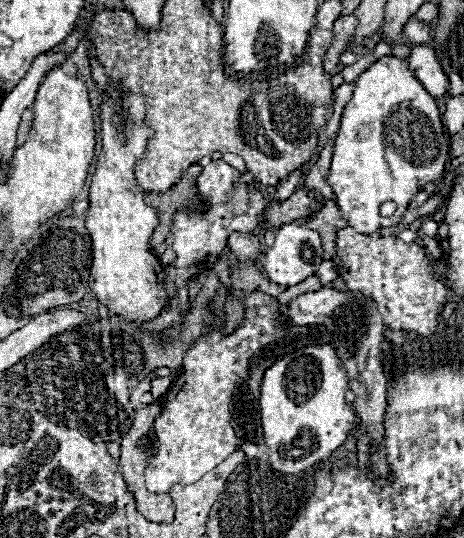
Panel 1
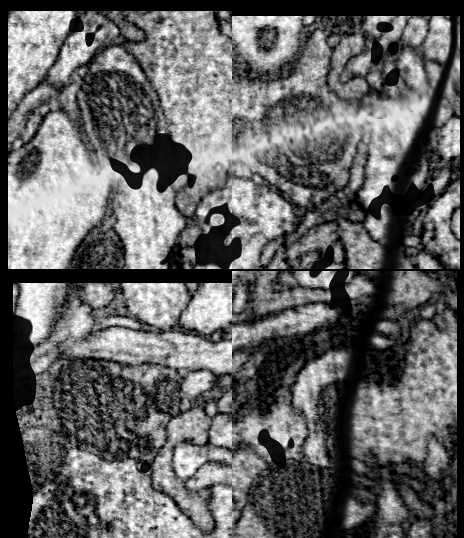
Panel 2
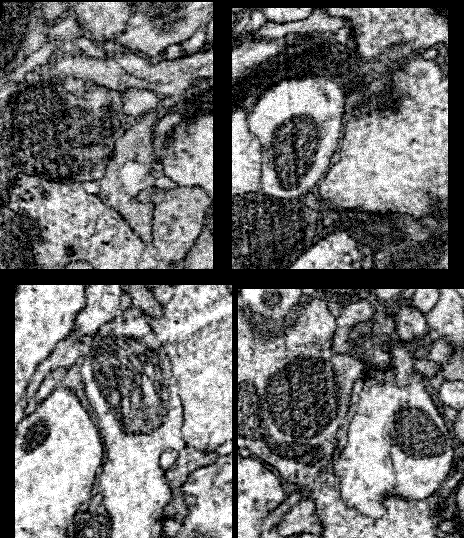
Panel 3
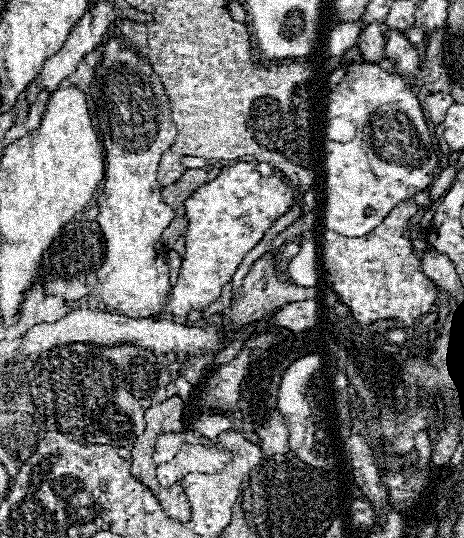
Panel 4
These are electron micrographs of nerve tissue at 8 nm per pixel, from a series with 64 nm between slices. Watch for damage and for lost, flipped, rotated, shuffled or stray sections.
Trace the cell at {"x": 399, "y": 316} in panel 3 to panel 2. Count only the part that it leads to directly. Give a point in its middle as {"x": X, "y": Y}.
{"x": 411, "y": 68}

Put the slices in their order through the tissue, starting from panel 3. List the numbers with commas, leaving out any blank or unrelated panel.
3, 2, 4, 1

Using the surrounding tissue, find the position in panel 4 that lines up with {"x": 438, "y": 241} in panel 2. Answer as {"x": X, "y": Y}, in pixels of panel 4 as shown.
{"x": 447, "y": 235}

